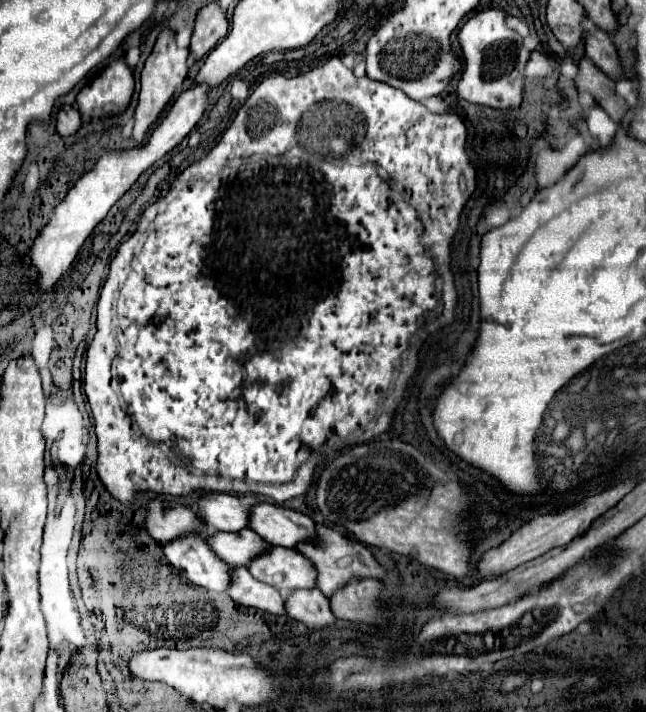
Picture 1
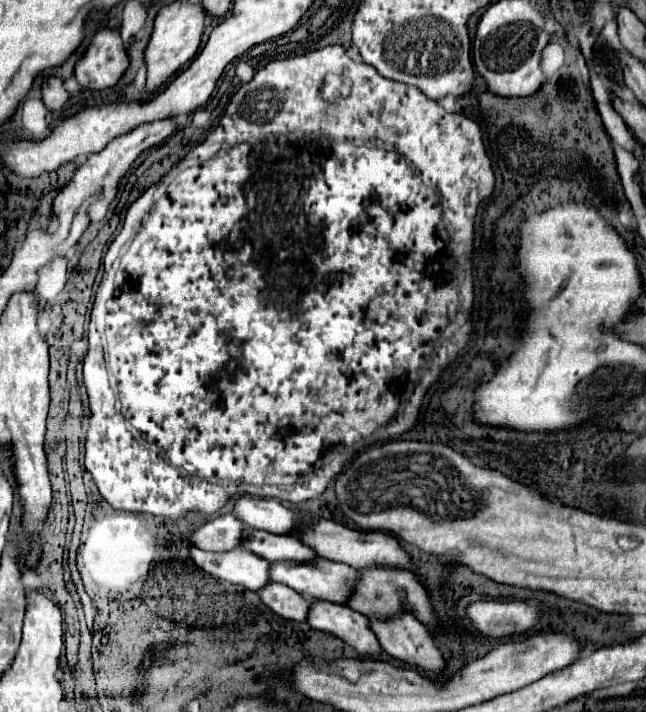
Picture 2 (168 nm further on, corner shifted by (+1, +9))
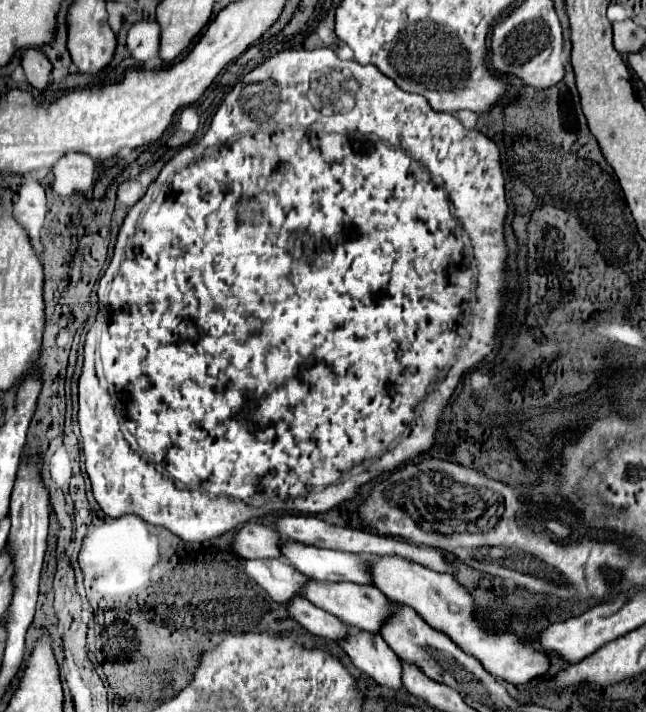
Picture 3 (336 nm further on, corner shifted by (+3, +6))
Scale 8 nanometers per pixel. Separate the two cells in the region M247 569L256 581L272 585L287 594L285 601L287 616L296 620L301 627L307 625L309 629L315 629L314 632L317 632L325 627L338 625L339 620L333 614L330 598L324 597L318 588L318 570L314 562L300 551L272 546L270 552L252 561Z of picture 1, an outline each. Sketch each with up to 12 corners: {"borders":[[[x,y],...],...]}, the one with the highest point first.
{"borders":[[[272,546],[247,569],[285,594],[318,588],[314,562]],[[319,588],[287,594],[288,618],[314,632],[339,623]]]}

